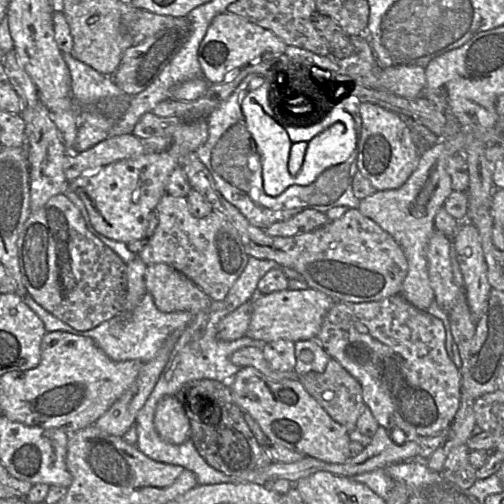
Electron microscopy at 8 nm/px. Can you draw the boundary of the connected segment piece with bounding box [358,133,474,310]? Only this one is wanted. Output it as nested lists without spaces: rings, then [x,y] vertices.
[[[458,133],[453,137],[438,140],[434,145],[420,154],[417,168],[400,188],[376,191],[372,195],[362,199],[358,207],[358,210],[364,216],[376,222],[402,247],[408,262],[408,272],[403,281],[400,295],[420,310],[428,310],[435,298],[428,275],[427,252],[429,240],[435,231],[435,216],[439,209],[443,207],[448,196],[453,192],[452,180],[447,172],[447,163],[450,157],[458,152],[463,152],[464,147],[467,145],[467,136],[474,135],[469,133]]]

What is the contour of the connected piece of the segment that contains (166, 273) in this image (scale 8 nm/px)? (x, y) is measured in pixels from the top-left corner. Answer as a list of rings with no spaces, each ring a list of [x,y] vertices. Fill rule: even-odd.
[[[163,263],[147,265],[145,285],[161,312],[187,311],[194,316],[207,311],[211,299],[194,282]]]

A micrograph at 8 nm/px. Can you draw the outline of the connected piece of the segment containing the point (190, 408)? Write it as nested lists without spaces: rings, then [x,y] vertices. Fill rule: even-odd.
[[[209,379],[193,380],[186,383],[174,397],[183,405],[189,419],[189,440],[199,455],[215,470],[233,476],[267,467],[273,462],[249,429],[228,384]]]

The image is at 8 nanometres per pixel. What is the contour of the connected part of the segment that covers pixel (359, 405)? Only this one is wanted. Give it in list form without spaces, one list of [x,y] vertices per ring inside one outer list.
[[[330,359],[322,373],[310,372],[301,376],[300,383],[331,419],[342,425],[347,432],[356,429],[359,416],[367,408],[363,401],[362,388],[359,382],[336,360]]]

